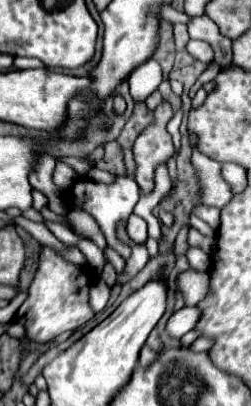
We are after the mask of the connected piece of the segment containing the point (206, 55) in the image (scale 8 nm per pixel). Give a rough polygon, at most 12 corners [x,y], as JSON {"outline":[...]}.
{"outline":[[189,41],[187,51],[203,61],[213,61],[213,49],[207,41]]}

